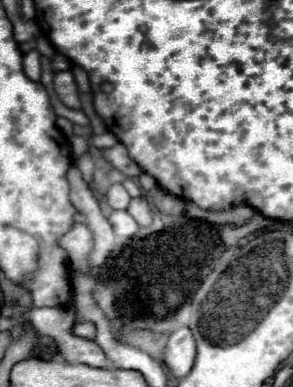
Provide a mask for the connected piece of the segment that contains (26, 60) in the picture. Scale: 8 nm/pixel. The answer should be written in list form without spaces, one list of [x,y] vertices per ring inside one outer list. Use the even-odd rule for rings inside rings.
[[[31,51],[23,57],[23,69],[25,69],[25,75],[29,79],[39,79],[39,53],[37,51]],[[35,75],[35,77],[33,77]]]

